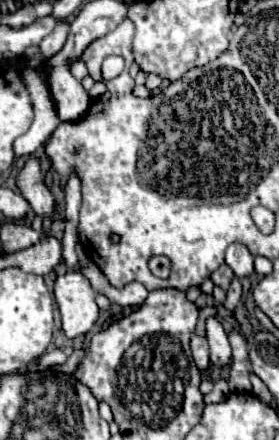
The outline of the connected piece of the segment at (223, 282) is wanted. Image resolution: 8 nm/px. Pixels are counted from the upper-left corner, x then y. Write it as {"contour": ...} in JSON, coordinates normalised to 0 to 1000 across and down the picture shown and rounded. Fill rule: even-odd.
{"contour":[[[810,598],[789,602],[789,607],[753,625],[753,634],[767,639],[767,648],[789,648],[803,661],[817,661],[832,630],[839,630],[839,620],[832,620],[832,611],[824,611]]]}

